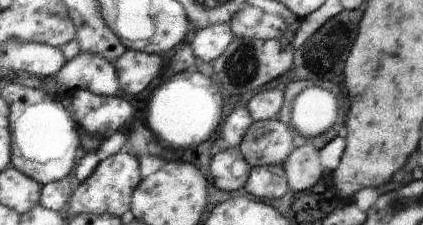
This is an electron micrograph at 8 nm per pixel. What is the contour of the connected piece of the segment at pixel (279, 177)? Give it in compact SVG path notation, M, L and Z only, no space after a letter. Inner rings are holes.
M284 165L252 167L252 175L246 183L246 193L262 199L278 199L290 191L288 173Z

